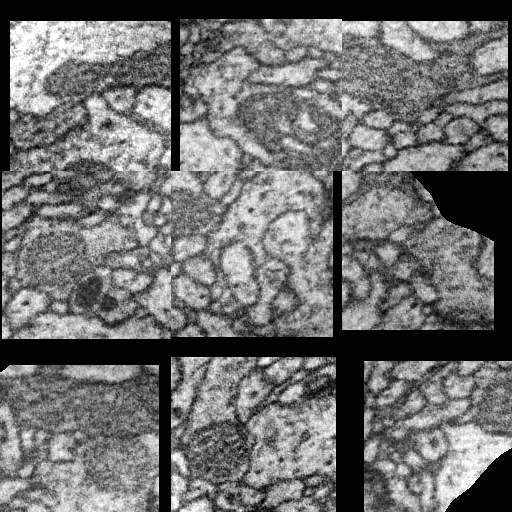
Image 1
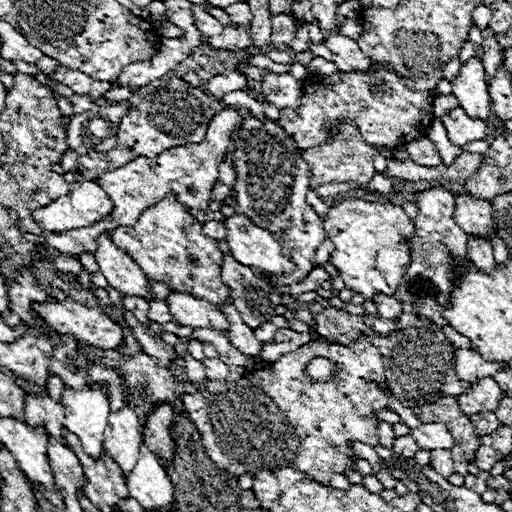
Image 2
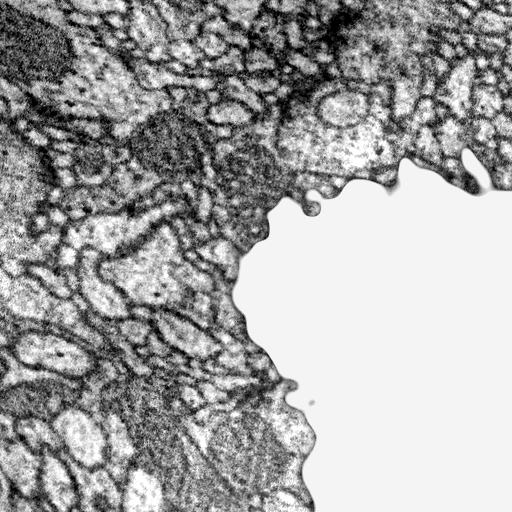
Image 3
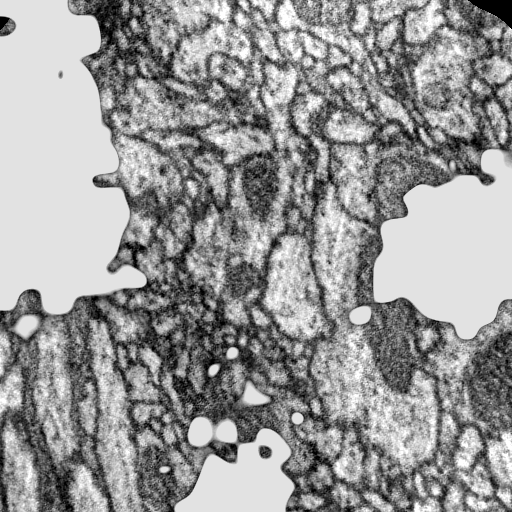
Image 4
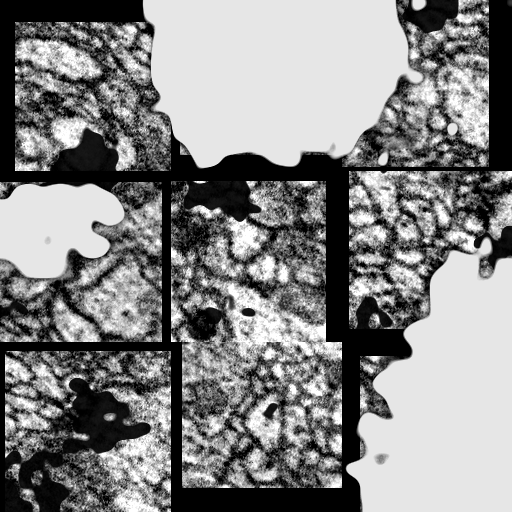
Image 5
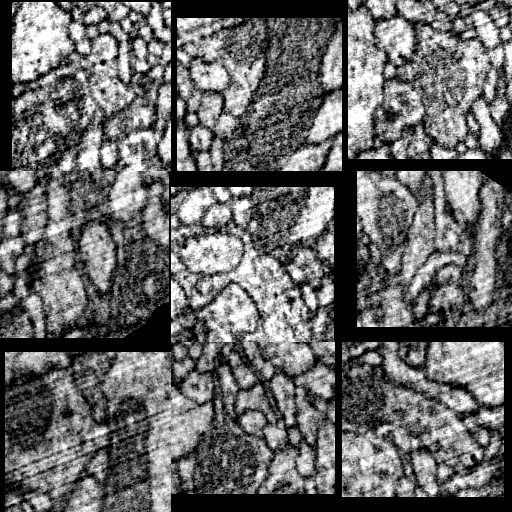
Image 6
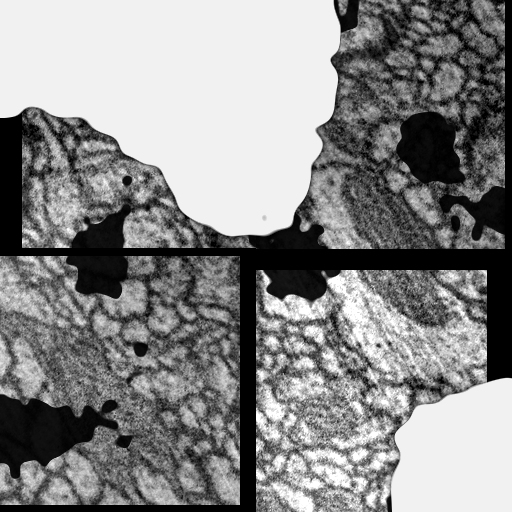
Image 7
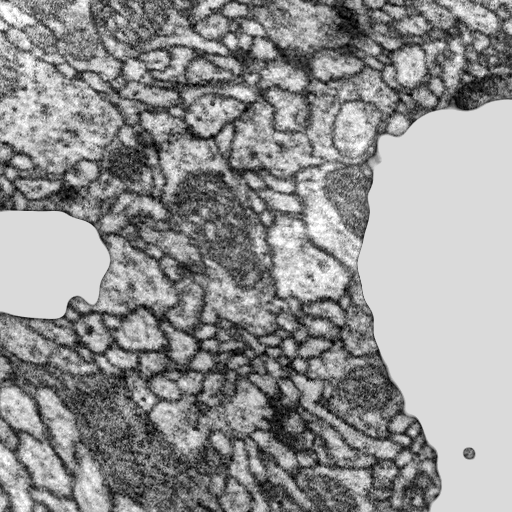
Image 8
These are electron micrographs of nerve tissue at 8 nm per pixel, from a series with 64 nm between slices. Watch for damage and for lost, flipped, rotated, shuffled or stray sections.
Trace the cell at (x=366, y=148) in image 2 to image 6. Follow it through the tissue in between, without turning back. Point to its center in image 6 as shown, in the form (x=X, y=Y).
(x=325, y=294)

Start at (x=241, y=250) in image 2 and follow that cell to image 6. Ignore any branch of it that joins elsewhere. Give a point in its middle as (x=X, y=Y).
(x=88, y=157)

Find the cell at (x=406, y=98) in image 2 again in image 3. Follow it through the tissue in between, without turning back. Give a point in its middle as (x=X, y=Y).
(x=309, y=146)

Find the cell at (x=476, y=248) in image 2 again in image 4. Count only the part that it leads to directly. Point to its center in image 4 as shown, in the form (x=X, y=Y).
(x=427, y=337)

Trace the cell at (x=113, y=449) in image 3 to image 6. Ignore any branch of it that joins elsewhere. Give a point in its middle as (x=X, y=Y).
(x=306, y=160)

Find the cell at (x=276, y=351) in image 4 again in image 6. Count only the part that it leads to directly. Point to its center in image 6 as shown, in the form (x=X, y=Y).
(x=420, y=154)

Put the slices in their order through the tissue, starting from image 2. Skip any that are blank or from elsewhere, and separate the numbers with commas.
2, 5, 3, 1, 6, 8, 7, 4

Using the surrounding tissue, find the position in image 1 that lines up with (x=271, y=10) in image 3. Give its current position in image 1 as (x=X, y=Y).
(x=435, y=452)

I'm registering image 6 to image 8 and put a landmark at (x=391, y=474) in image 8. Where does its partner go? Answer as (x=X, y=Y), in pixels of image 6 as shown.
(x=507, y=17)

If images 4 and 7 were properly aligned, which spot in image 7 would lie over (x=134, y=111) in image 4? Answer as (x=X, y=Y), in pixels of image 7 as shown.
(x=103, y=188)

